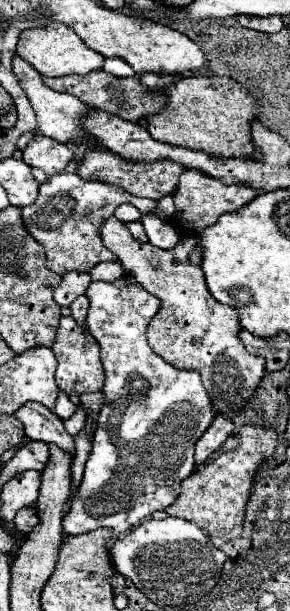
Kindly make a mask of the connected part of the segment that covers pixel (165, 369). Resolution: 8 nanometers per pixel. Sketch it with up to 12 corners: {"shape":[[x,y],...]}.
{"shape":[[91,281],[103,407],[69,535],[171,505],[217,411],[147,343],[157,297]]}

